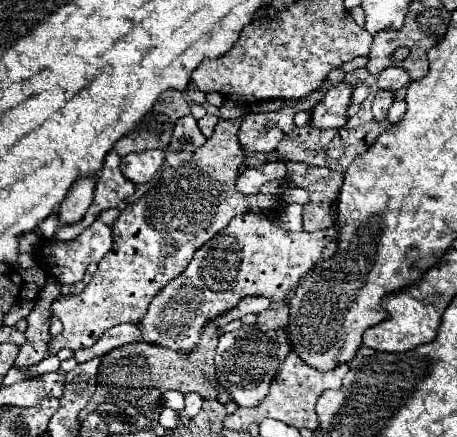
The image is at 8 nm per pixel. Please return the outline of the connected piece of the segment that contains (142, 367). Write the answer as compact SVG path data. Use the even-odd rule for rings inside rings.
M216 323L204 325L200 333L198 345L190 353L178 353L172 349L166 349L162 345L154 343L130 343L126 347L112 349L102 357L102 363L98 367L96 375L96 393L84 407L84 411L94 411L100 403L114 403L118 407L126 405L150 405L150 401L160 401L162 389L158 385L180 385L182 393L196 391L204 395L206 399L214 399L214 351L216 351L218 335L216 335ZM136 381L136 385L130 385Z

